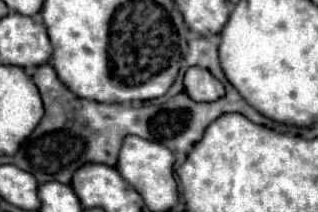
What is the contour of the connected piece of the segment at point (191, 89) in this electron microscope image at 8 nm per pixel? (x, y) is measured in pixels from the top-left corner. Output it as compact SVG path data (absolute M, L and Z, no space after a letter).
M193 66L185 72L185 92L197 102L213 102L225 96L223 84L205 68Z

